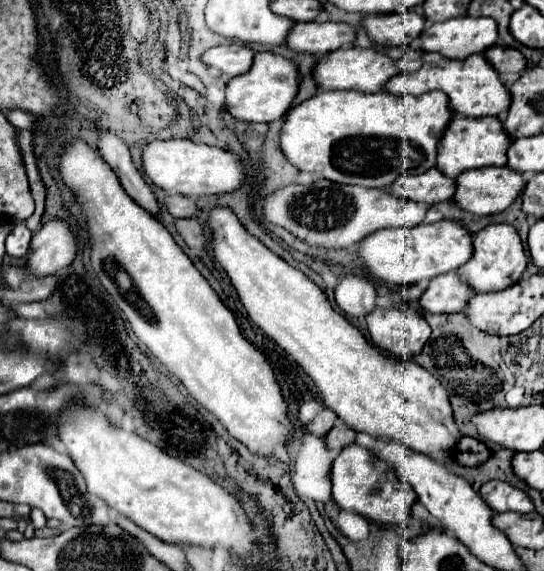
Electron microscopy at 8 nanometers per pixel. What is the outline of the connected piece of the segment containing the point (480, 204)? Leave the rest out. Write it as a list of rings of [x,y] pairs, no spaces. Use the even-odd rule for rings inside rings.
[[[486,167],[486,169],[470,169],[462,171],[456,177],[456,193],[452,201],[458,209],[472,215],[496,215],[502,213],[524,189],[524,181],[518,173],[508,167]]]

